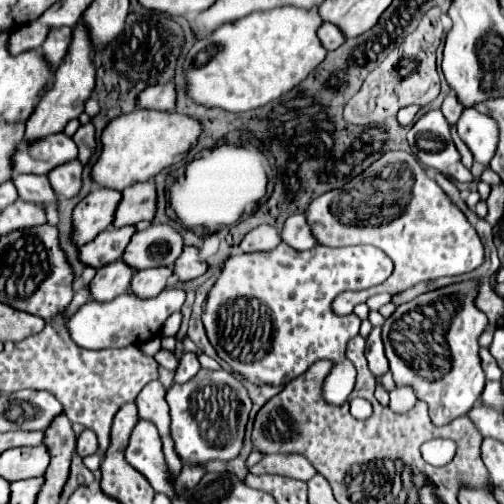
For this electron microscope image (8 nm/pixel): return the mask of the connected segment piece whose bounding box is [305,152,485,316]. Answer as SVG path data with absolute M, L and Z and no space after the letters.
M409 152L383 154L369 166L369 170L347 182L343 188L317 196L307 206L305 218L313 238L321 246L339 248L371 244L381 248L393 260L393 274L381 286L363 292L341 292L333 300L333 312L339 316L351 314L353 308L359 302L367 302L369 296L381 292L399 294L419 282L473 272L485 262L483 244L473 226Z

